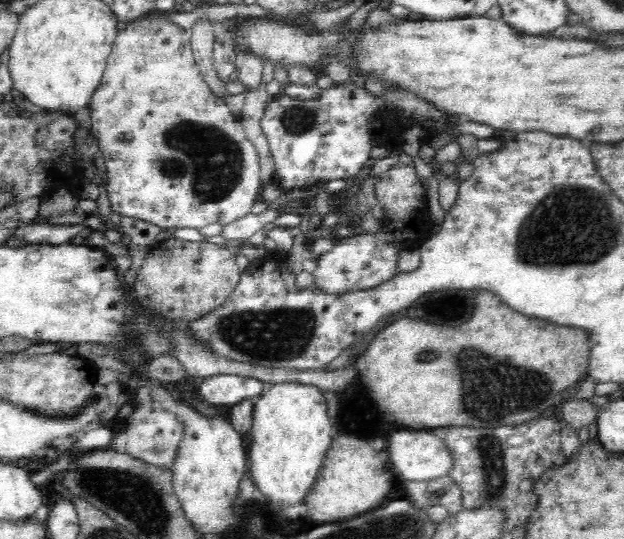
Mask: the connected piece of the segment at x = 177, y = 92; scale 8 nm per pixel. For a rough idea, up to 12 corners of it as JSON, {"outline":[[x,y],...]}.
{"outline":[[173,19],[127,22],[87,107],[110,207],[225,226],[257,146]]}

